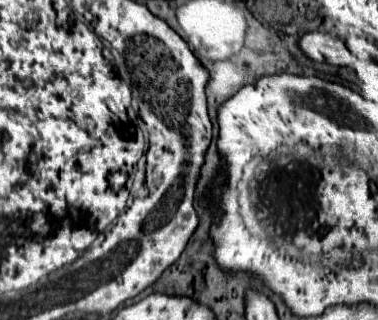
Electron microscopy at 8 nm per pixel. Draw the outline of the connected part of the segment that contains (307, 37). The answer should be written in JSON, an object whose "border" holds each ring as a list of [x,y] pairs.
{"border":[[[327,32],[303,34],[299,38],[299,48],[315,62],[327,62],[333,66],[351,66],[351,62],[355,62],[355,56],[345,48],[345,44]]]}

